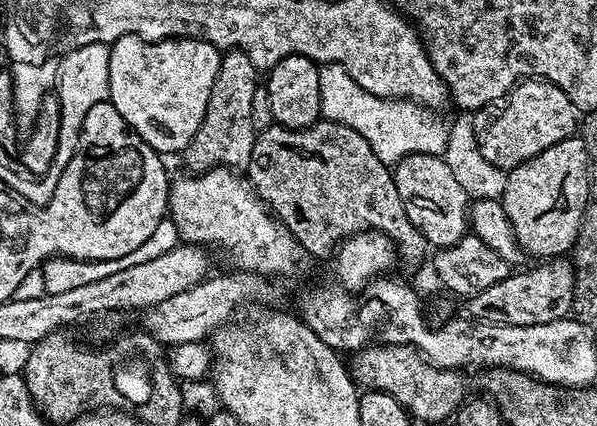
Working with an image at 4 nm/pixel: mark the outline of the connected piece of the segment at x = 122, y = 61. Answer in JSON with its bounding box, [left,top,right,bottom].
[108,36,221,156]

